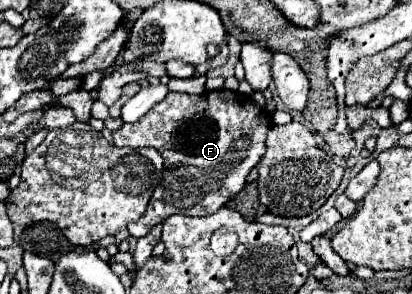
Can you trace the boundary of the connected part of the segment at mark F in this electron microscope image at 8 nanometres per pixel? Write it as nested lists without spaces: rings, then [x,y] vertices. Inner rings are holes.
[[[204,91],[202,95],[188,93],[168,93],[164,101],[154,105],[140,121],[124,125],[114,131],[116,147],[154,147],[164,157],[164,187],[156,187],[144,215],[128,225],[132,237],[140,239],[150,233],[152,227],[162,223],[166,217],[180,213],[190,217],[204,217],[216,213],[228,199],[232,199],[246,183],[246,175],[260,161],[266,151],[266,131],[270,123],[266,113],[262,113],[248,95],[238,91]]]

